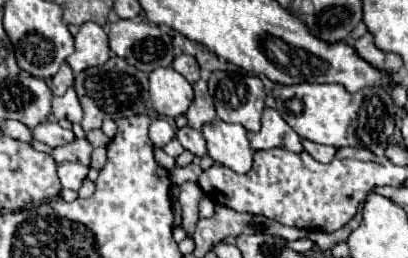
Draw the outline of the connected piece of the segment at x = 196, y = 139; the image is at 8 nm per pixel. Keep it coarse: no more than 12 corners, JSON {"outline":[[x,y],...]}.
{"outline":[[181,127],[179,141],[187,151],[203,157],[207,153],[203,135],[197,129]]}

